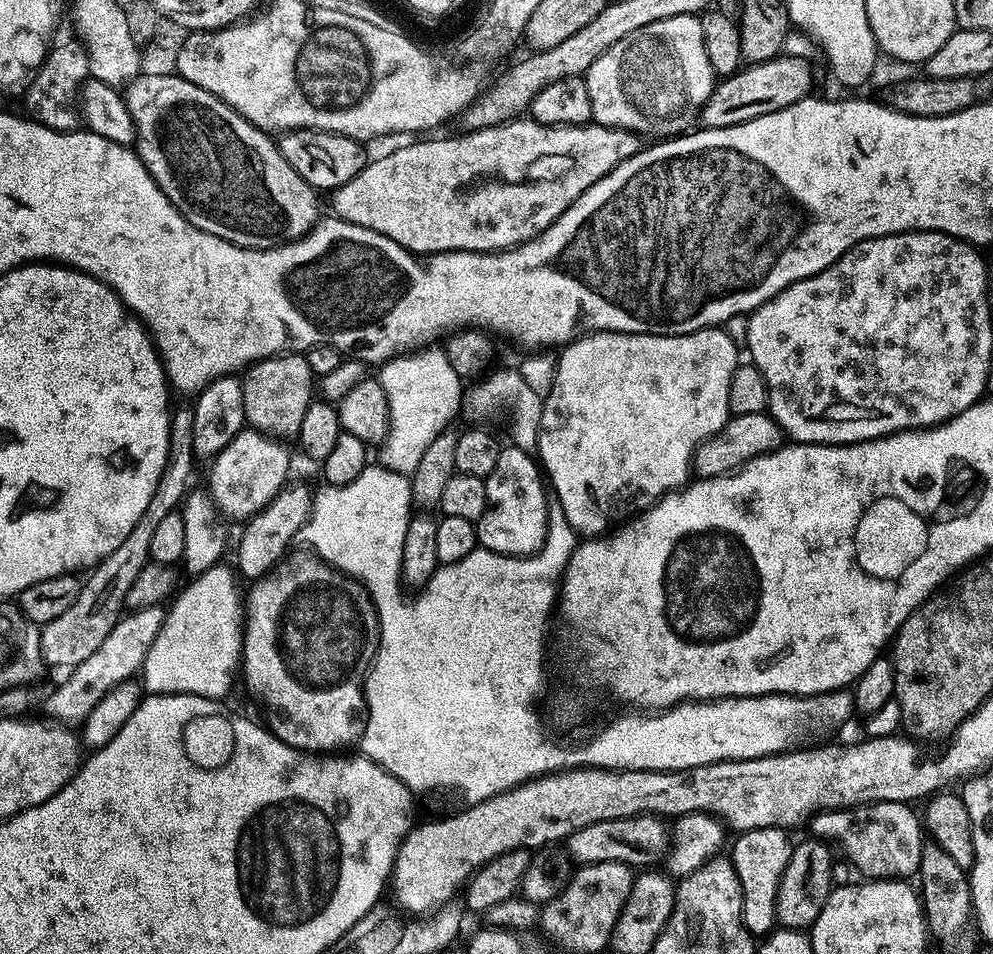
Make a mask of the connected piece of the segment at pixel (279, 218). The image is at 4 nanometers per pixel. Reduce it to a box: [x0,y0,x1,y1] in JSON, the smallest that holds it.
[122,74,318,248]

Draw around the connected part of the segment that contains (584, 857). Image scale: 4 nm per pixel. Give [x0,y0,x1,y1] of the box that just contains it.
[566,816,670,866]

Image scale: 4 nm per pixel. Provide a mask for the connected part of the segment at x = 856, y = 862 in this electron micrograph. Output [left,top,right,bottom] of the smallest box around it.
[832,800,926,880]

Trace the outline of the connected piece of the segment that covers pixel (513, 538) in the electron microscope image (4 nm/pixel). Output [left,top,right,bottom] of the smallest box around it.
[475,446,550,556]

